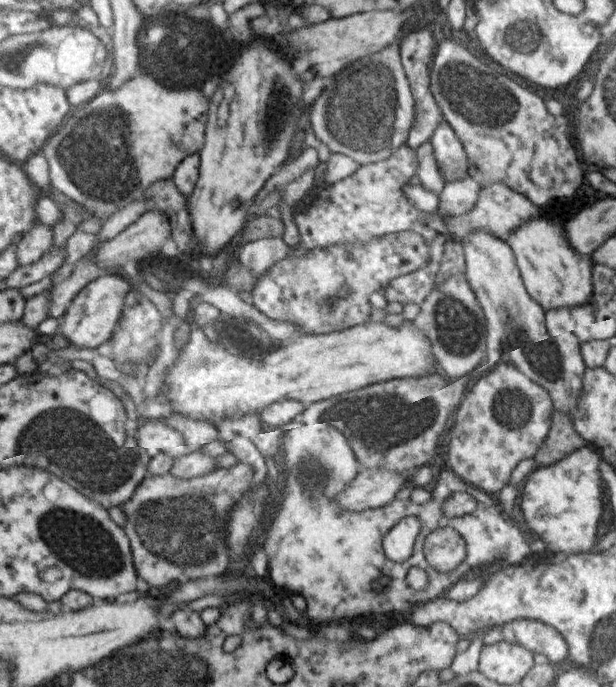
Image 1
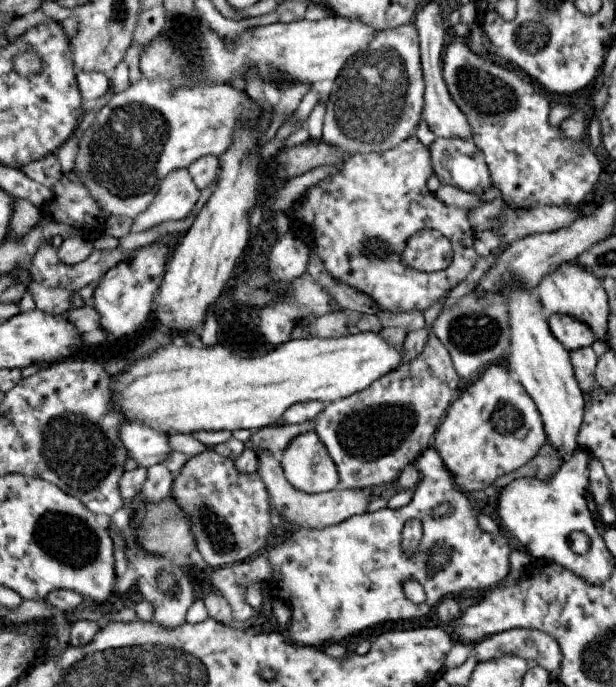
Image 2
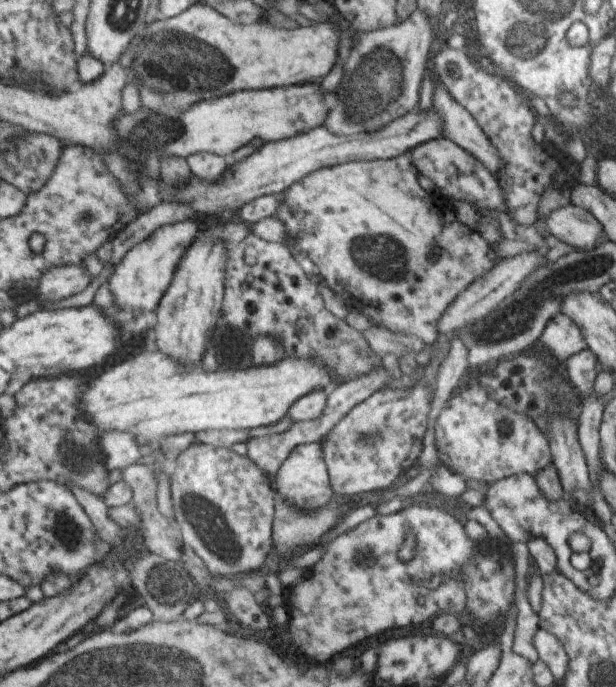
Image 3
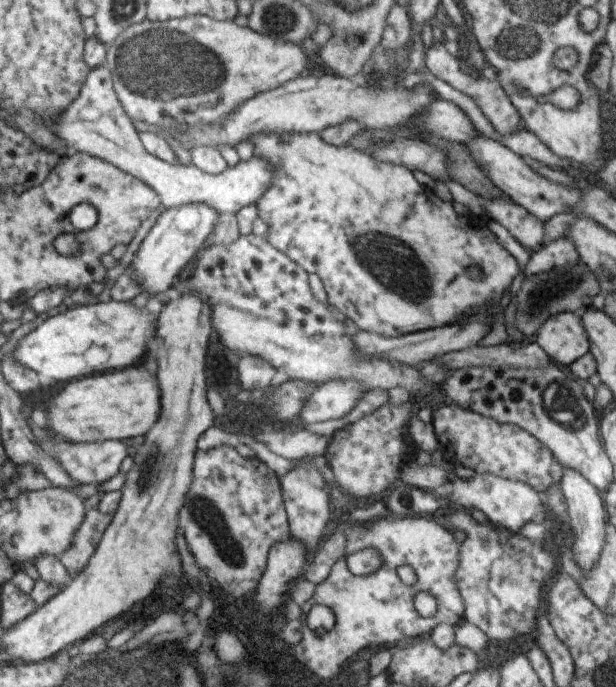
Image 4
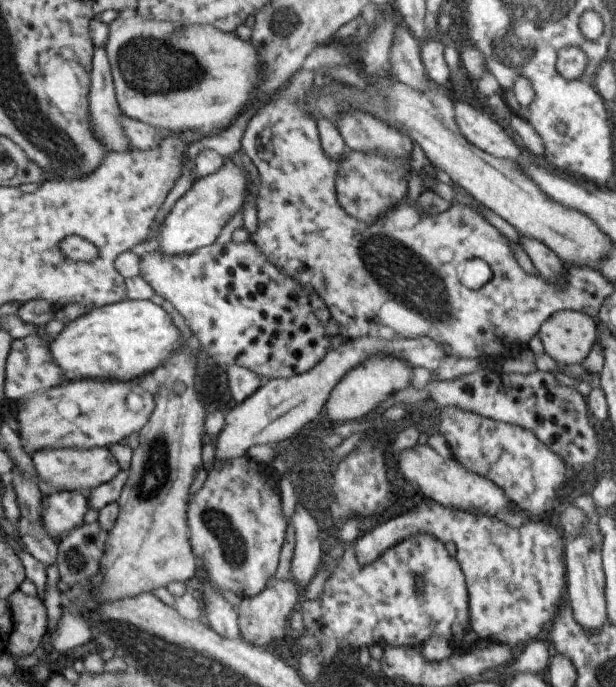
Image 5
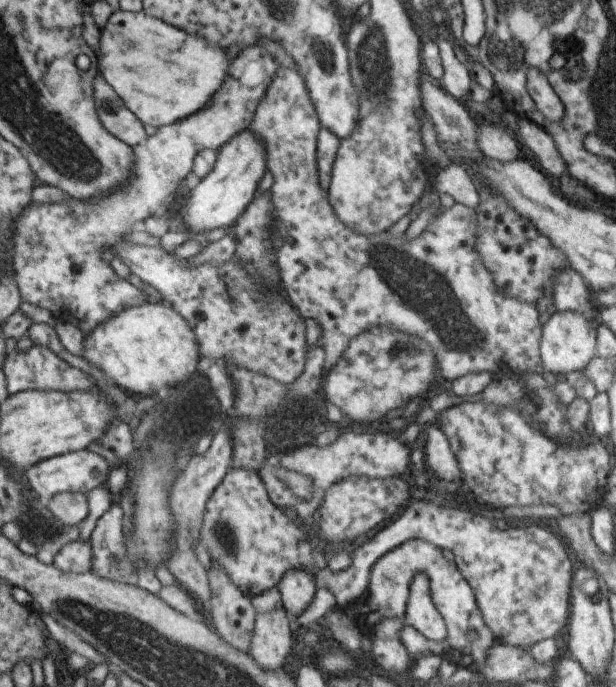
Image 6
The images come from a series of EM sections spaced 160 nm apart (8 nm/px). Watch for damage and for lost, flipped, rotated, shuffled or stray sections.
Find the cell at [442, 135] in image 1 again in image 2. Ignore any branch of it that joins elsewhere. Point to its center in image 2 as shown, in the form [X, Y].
[457, 163]

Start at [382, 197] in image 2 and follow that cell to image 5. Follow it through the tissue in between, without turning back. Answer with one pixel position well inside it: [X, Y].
[397, 279]

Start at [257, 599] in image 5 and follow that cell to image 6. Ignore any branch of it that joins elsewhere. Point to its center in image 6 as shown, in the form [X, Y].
[272, 645]

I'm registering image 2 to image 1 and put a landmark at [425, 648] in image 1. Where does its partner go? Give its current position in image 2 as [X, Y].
[414, 651]

